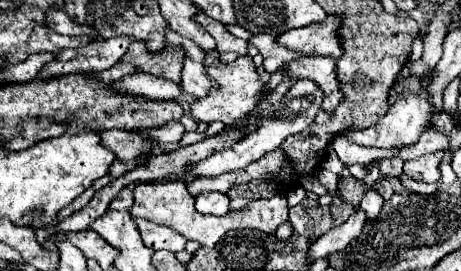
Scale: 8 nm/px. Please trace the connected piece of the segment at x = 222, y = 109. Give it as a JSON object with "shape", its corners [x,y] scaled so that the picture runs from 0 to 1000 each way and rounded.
{"shape":[[[447,196],[443,203],[443,262],[451,269],[451,284],[469,306],[469,321],[456,328],[456,343],[447,358],[421,365],[412,380],[412,417],[425,446],[438,454],[464,454],[464,446],[482,446],[486,461],[503,461],[508,446],[525,439],[538,410],[551,402],[560,358],[568,351],[568,299],[564,277],[555,269],[555,247],[547,232],[547,218],[538,203],[516,210],[503,232],[477,232],[473,196]]]}

